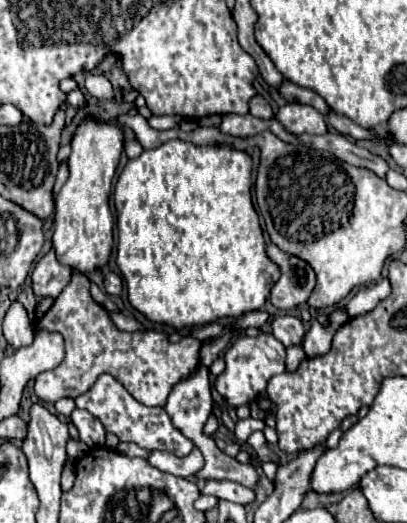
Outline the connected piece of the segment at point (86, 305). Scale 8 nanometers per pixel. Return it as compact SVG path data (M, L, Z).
M73 273L69 285L59 293L59 297L55 299L55 303L51 305L51 309L37 321L37 325L41 329L49 329L49 331L57 331L65 337L65 359L61 361L59 367L51 369L51 371L45 371L45 373L39 373L35 377L35 395L45 401L45 403L55 403L59 399L65 397L71 397L75 399L77 395L85 393L95 381L99 375L103 373L109 373L113 375L139 403L143 405L149 405L149 407L165 407L165 401L169 397L169 391L173 389L173 385L177 385L179 381L187 379L199 365L199 349L201 349L201 341L197 341L195 337L185 337L181 339L179 343L171 343L167 339L165 333L161 331L147 331L147 333L125 333L125 331L119 331L115 327L115 323L111 321L109 313L93 301L91 293L89 293L89 287L91 287L91 281L87 279L87 275L83 273Z

